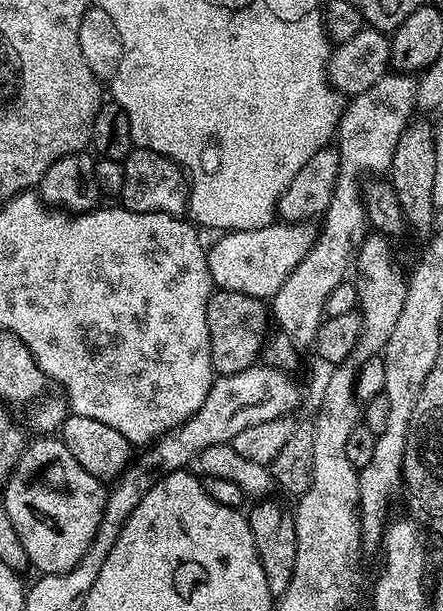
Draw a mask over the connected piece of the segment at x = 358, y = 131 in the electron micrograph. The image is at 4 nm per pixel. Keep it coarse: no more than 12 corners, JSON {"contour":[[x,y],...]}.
{"contour":[[388,72],[342,107],[340,176],[311,250],[273,297],[314,336],[368,229],[359,174],[390,171],[416,79]]}

